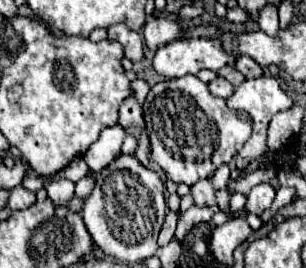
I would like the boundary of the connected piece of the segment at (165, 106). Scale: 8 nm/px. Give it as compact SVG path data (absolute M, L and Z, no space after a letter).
M192 74L152 86L144 102L144 120L150 136L150 158L166 172L168 180L174 180L176 184L184 182L188 186L196 184L200 178L210 178L218 166L228 164L232 156L236 156L238 150L246 144L252 132L252 120L248 114L230 110L224 98L212 96L208 86Z

